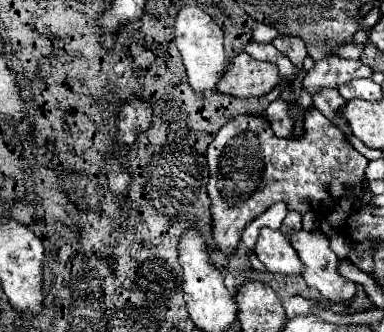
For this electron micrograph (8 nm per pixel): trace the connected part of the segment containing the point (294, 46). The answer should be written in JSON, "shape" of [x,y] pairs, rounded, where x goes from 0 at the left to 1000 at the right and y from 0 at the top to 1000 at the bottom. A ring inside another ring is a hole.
{"shape":[[[724,108],[714,127],[708,127],[740,169],[750,169],[771,205],[786,199],[786,181],[797,175],[797,133],[786,120],[776,120],[771,108]]]}

